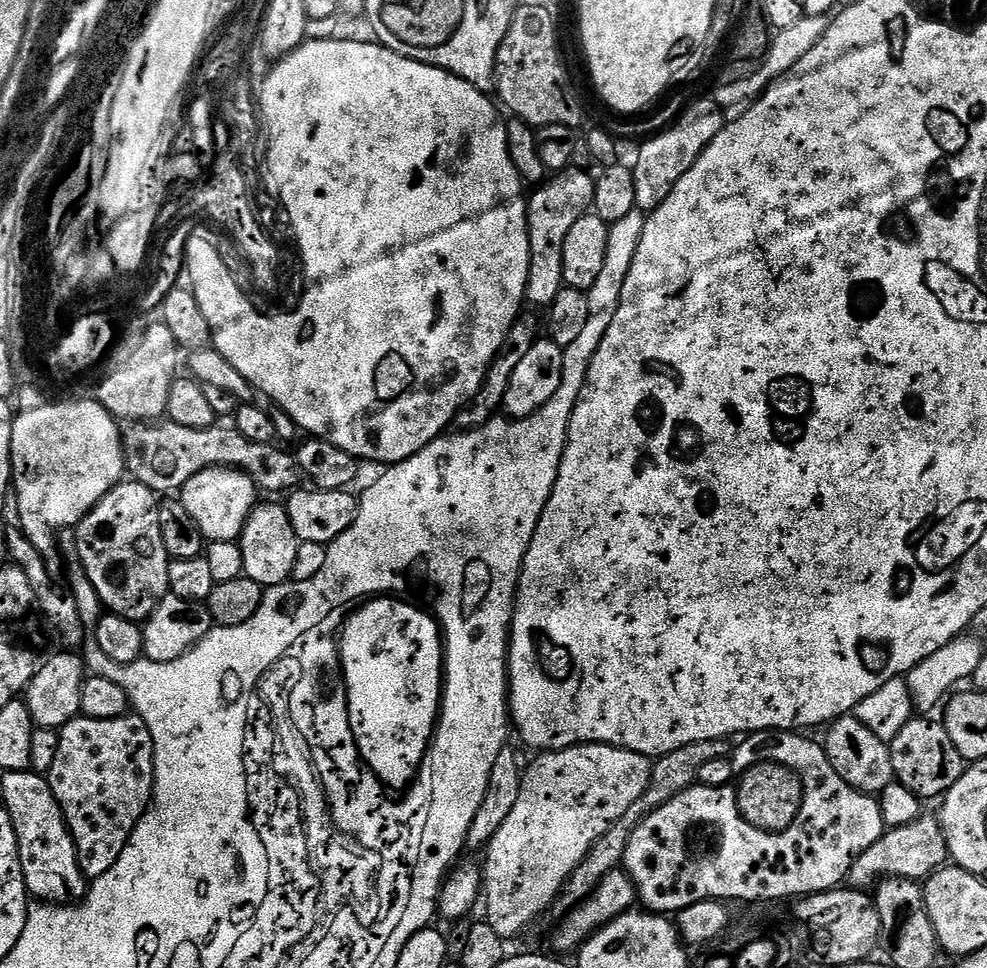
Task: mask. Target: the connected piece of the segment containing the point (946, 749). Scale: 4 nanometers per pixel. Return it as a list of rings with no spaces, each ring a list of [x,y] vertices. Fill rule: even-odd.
[[[914,718],[898,730],[898,734],[888,744],[890,762],[895,783],[906,786],[921,801],[928,802],[943,797],[962,778],[966,761],[958,754],[958,746],[950,742],[950,734],[943,723],[932,721],[932,718]]]

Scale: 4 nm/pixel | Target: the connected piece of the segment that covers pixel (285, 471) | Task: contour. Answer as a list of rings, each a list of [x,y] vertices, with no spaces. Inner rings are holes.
[[[136,422],[123,429],[122,439],[127,475],[157,494],[179,493],[194,474],[208,468],[234,468],[246,472],[261,493],[288,494],[302,480],[296,457],[291,451],[283,452],[276,448],[275,443],[250,442],[250,438],[243,436],[234,426],[190,430],[190,426],[171,422]]]

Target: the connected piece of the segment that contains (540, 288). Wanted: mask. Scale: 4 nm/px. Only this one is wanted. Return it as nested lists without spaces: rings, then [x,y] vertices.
[[[569,166],[557,172],[535,189],[527,197],[528,237],[530,238],[530,270],[528,271],[527,303],[537,304],[540,310],[558,298],[561,288],[565,287],[562,274],[562,246],[566,246],[566,234],[578,222],[578,218],[589,215],[594,202],[596,176],[591,171]]]

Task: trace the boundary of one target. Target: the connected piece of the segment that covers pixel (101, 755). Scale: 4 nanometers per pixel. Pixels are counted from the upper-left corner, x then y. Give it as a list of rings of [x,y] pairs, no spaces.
[[[81,714],[59,729],[59,733],[58,754],[54,758],[52,769],[46,773],[46,779],[54,798],[64,811],[64,821],[68,823],[68,829],[76,843],[82,874],[93,881],[106,874],[114,862],[118,862],[133,830],[151,805],[152,783],[156,777],[154,742],[150,738],[146,722],[135,714],[125,714],[109,720]]]

